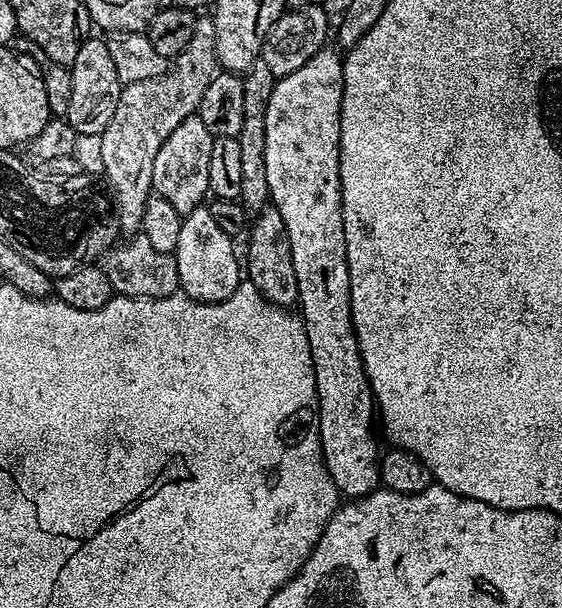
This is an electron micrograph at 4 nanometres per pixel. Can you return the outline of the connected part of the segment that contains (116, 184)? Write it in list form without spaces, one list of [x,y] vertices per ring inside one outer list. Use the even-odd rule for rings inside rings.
[[[197,19],[193,36],[183,53],[177,56],[168,71],[158,78],[125,84],[120,89],[118,106],[114,106],[114,118],[110,126],[98,137],[100,164],[104,167],[103,179],[110,189],[110,199],[116,214],[116,222],[125,237],[140,232],[142,214],[146,202],[153,195],[154,158],[162,150],[162,142],[178,130],[186,118],[197,115],[206,86],[216,77],[216,35],[211,19]]]

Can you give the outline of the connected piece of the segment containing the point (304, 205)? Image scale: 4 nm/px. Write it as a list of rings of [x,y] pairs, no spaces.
[[[325,46],[321,48],[306,66],[294,70],[294,74],[286,74],[279,77],[274,86],[274,94],[270,94],[270,102],[266,106],[266,182],[271,207],[282,214],[282,222],[286,222],[286,234],[290,234],[290,250],[294,254],[294,274],[298,277],[298,301],[299,319],[302,321],[302,336],[306,341],[307,355],[312,358],[312,376],[316,379],[316,407],[320,417],[320,454],[322,463],[334,482],[337,493],[349,501],[358,500],[362,496],[368,496],[381,487],[380,462],[378,451],[376,452],[376,440],[372,437],[372,420],[377,419],[378,409],[376,396],[368,381],[369,376],[364,369],[364,363],[360,357],[360,344],[356,340],[356,328],[352,325],[352,299],[350,298],[350,270],[346,258],[346,234],[344,233],[344,203],[340,193],[340,111],[342,110],[342,90],[344,89],[344,61],[341,53],[335,47]]]

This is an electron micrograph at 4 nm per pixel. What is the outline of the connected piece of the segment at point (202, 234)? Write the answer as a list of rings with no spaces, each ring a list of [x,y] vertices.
[[[208,206],[195,208],[182,219],[175,250],[180,288],[185,296],[202,304],[221,304],[242,282],[242,260],[236,257],[233,237],[215,220]]]

